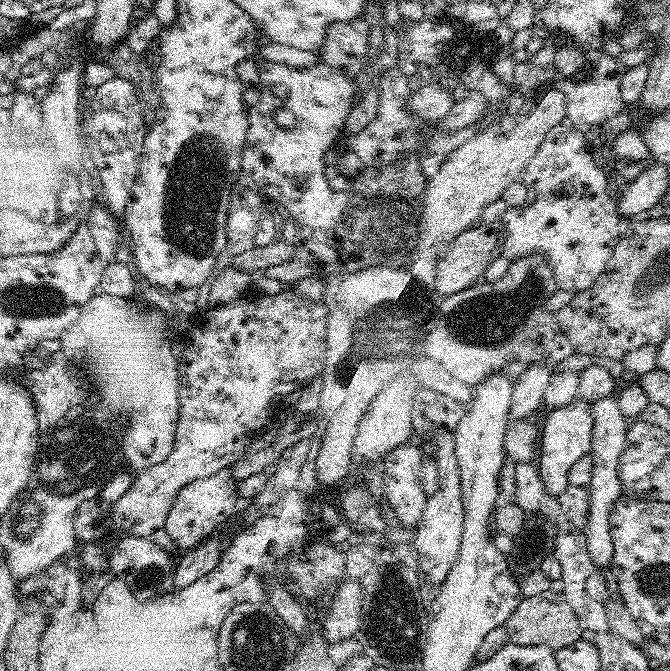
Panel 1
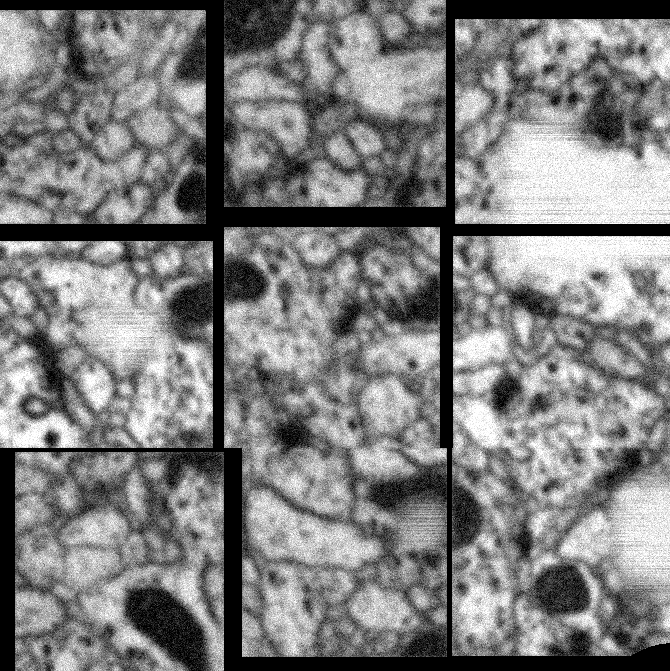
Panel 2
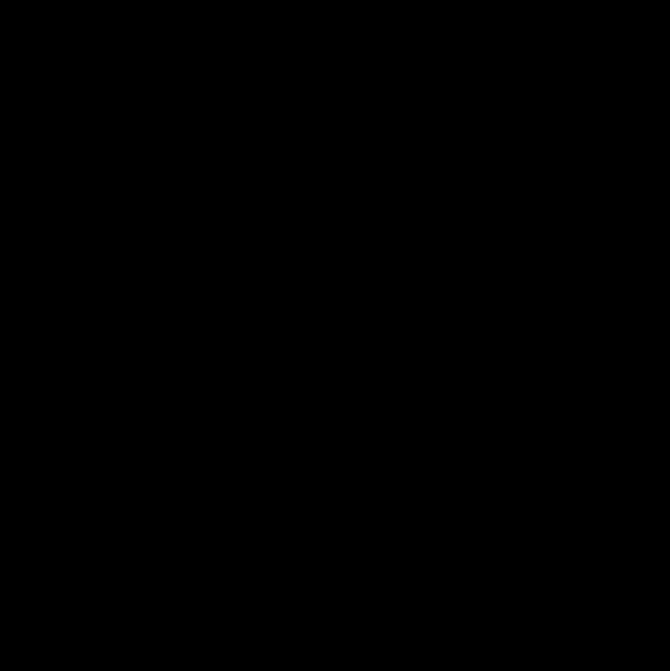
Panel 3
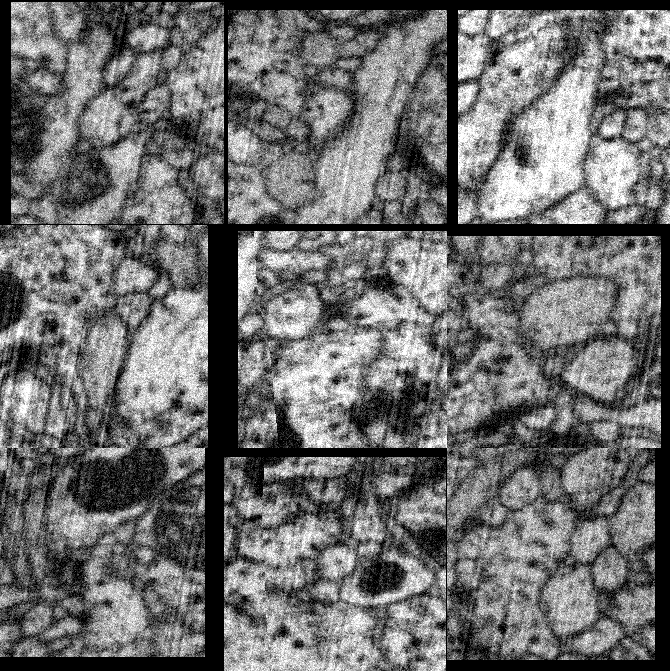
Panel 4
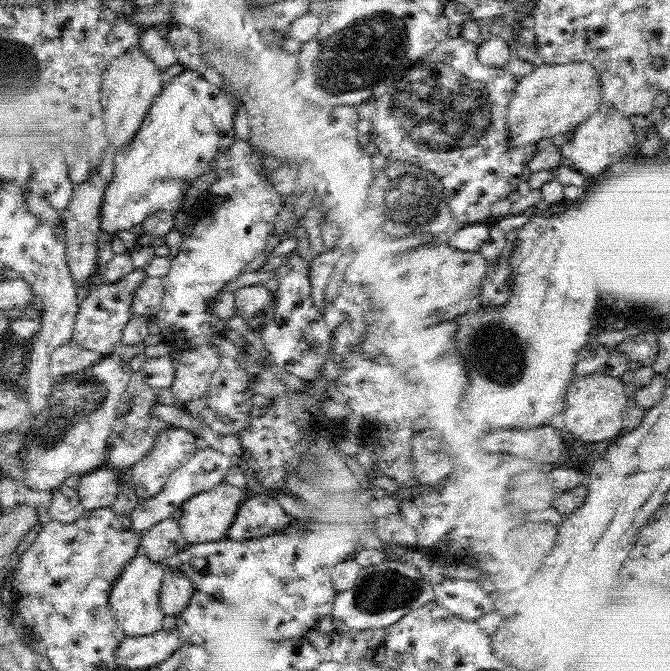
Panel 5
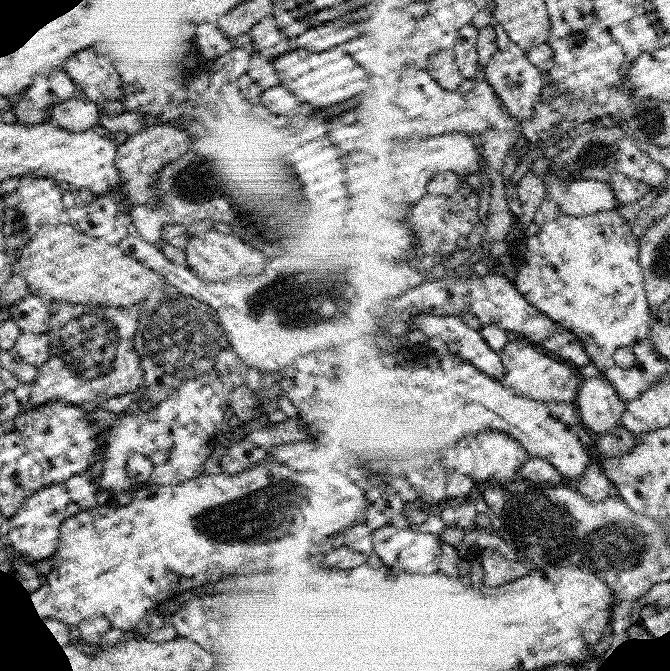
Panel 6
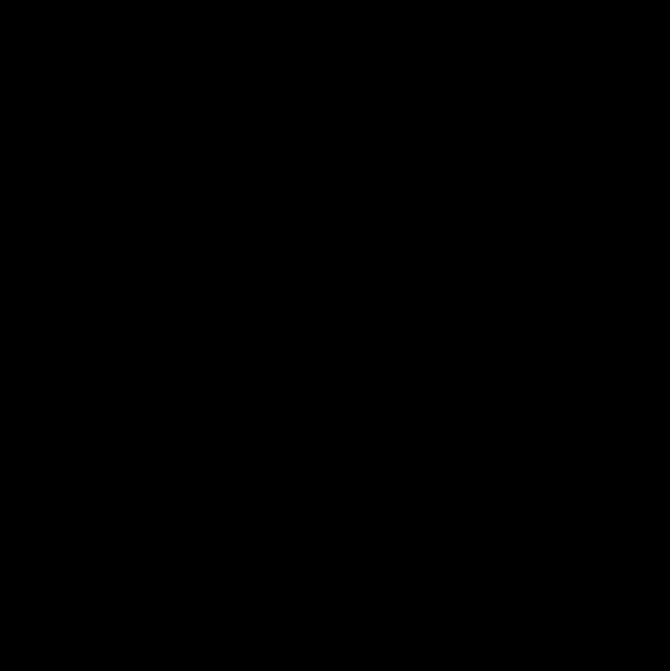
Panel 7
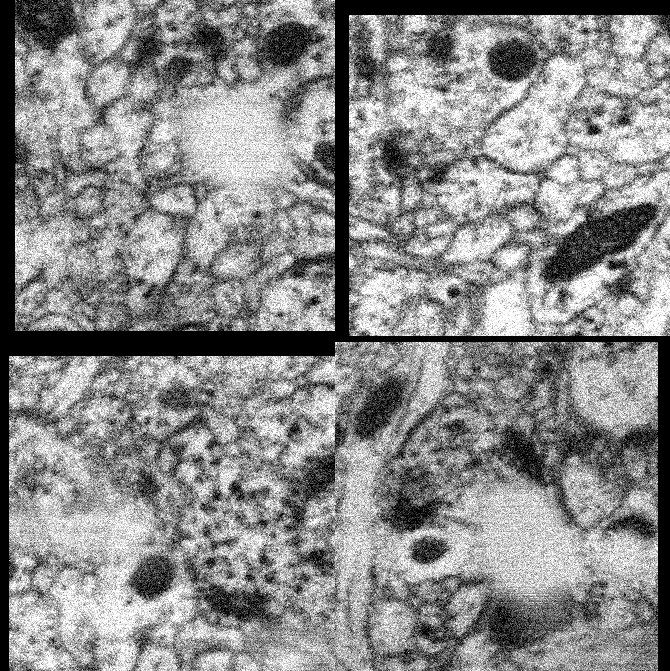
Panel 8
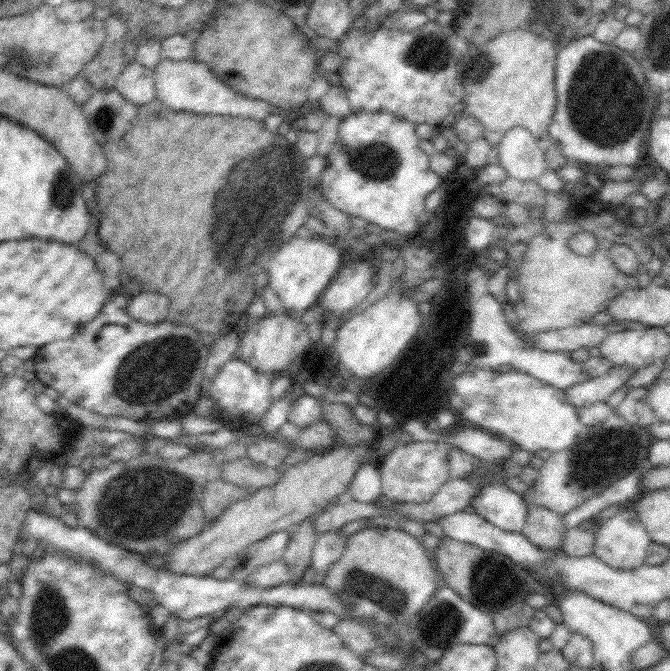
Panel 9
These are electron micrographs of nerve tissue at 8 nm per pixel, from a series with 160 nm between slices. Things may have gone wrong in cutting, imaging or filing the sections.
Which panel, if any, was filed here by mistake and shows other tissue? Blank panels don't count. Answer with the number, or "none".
9

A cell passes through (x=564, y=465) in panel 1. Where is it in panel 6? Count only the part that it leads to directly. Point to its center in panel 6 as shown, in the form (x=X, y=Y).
(x=321, y=79)

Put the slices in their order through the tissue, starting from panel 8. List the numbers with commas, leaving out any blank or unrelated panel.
8, 2, 4, 5, 6, 1

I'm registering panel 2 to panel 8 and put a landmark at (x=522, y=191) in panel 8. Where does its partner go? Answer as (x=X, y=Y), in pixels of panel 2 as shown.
(x=209, y=550)

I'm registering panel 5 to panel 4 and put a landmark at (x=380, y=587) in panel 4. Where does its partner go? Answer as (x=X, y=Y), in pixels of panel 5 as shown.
(x=385, y=601)

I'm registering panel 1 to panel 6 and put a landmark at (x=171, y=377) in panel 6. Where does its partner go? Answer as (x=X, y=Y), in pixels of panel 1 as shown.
(x=353, y=198)

